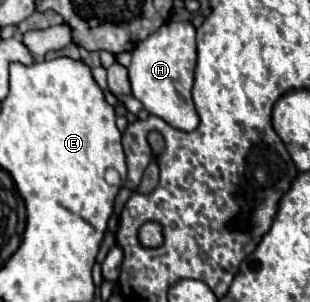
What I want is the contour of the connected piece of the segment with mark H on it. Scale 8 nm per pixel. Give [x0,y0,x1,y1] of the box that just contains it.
[128,22,198,132]

